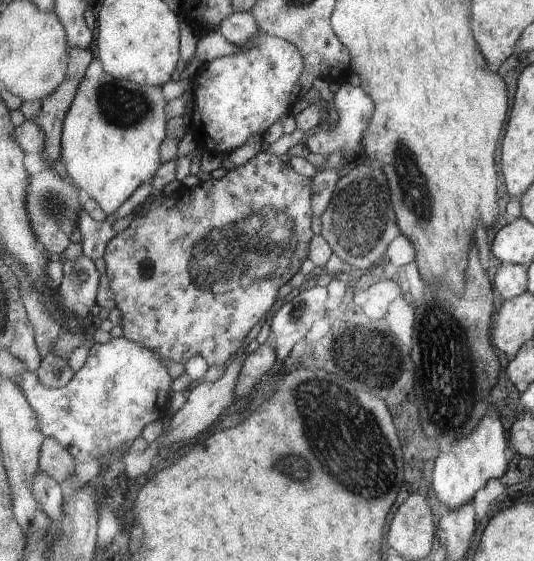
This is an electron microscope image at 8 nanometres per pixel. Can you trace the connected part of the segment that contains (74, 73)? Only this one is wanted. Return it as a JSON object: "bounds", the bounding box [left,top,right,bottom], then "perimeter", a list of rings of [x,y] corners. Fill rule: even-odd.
{"bounds":[34,50,94,170],"perimeter":[[[70,50],[68,78],[52,96],[42,100],[42,108],[34,122],[38,122],[46,134],[46,146],[44,146],[42,158],[48,170],[54,170],[52,164],[56,160],[62,162],[64,122],[68,118],[68,112],[72,110],[72,104],[76,102],[76,94],[80,92],[80,84],[84,82],[84,76],[88,74],[88,68],[92,66],[92,62],[94,62],[94,56],[90,50]]]}

